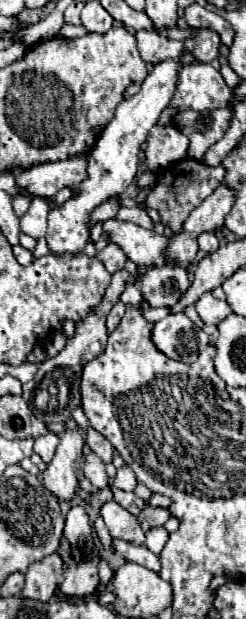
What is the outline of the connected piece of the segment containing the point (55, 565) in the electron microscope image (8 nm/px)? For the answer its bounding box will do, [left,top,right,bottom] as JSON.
[22,552,64,602]

